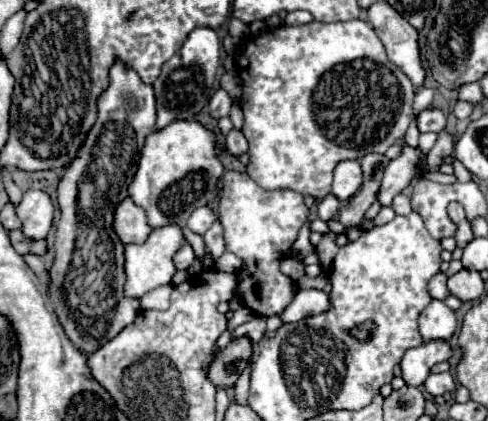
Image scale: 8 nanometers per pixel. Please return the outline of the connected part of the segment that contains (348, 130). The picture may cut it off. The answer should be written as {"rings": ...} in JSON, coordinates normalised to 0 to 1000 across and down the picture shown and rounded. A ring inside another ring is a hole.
{"rings":[[[740,45],[699,50],[699,55],[650,55],[650,50],[641,50],[629,59],[613,59],[613,64],[576,59],[568,69],[551,69],[539,83],[510,88],[498,102],[498,121],[490,121],[490,131],[482,135],[482,169],[490,173],[490,183],[498,192],[498,221],[494,221],[494,259],[502,273],[498,321],[510,335],[510,373],[514,373],[514,382],[506,392],[506,416],[518,430],[527,430],[539,449],[600,449],[617,463],[637,463],[645,473],[662,473],[666,463],[678,458],[678,416],[682,416],[682,401],[695,382],[740,378],[752,363],[789,363],[797,354],[797,344],[805,344],[805,335],[814,335],[814,325],[830,321],[834,297],[842,287],[838,268],[846,259],[850,207],[838,192],[838,183],[793,140],[785,102],[773,88],[760,55],[740,50]]]}

